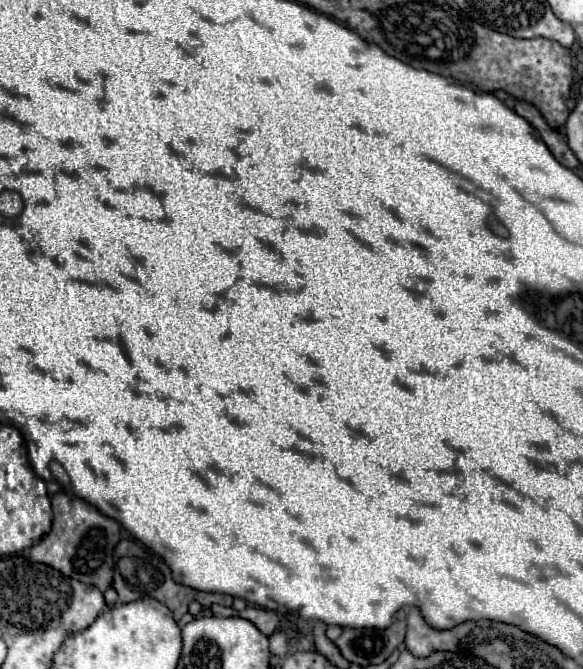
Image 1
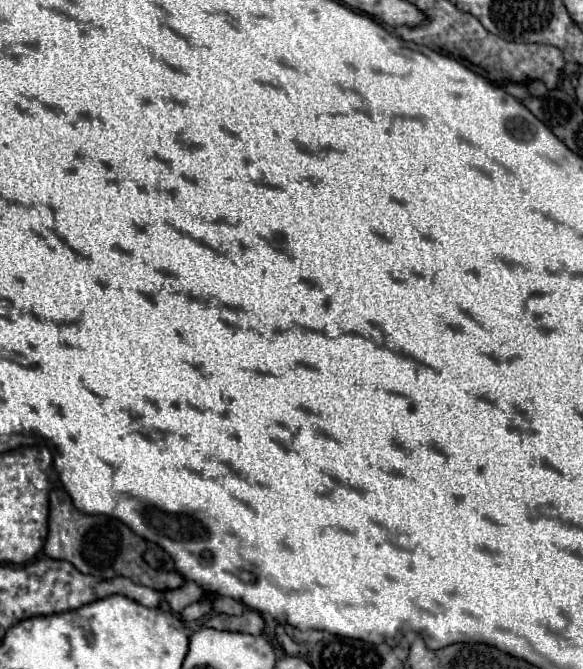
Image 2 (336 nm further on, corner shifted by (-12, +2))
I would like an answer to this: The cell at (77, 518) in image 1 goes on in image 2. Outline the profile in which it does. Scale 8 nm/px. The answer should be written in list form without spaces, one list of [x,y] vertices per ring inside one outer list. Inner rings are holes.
[[[52,489],[50,491],[50,533],[48,539],[44,543],[44,551],[48,557],[52,559],[64,559],[70,561],[78,571],[86,573],[86,575],[94,575],[100,579],[112,579],[112,577],[128,577],[138,585],[156,589],[156,591],[170,591],[176,589],[184,583],[182,575],[176,571],[156,571],[152,569],[146,561],[144,561],[144,551],[146,551],[146,541],[142,537],[138,537],[134,531],[130,531],[122,521],[112,519],[112,517],[104,517],[104,515],[86,515],[80,513],[74,505],[72,499],[68,497],[68,493],[64,489]]]

